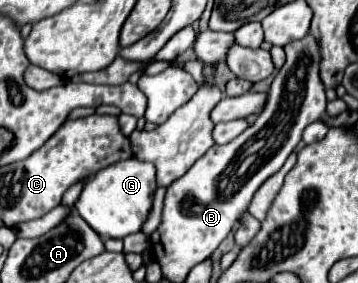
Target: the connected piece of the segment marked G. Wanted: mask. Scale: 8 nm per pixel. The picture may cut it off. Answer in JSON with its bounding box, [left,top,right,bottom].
[76,157,156,239]

